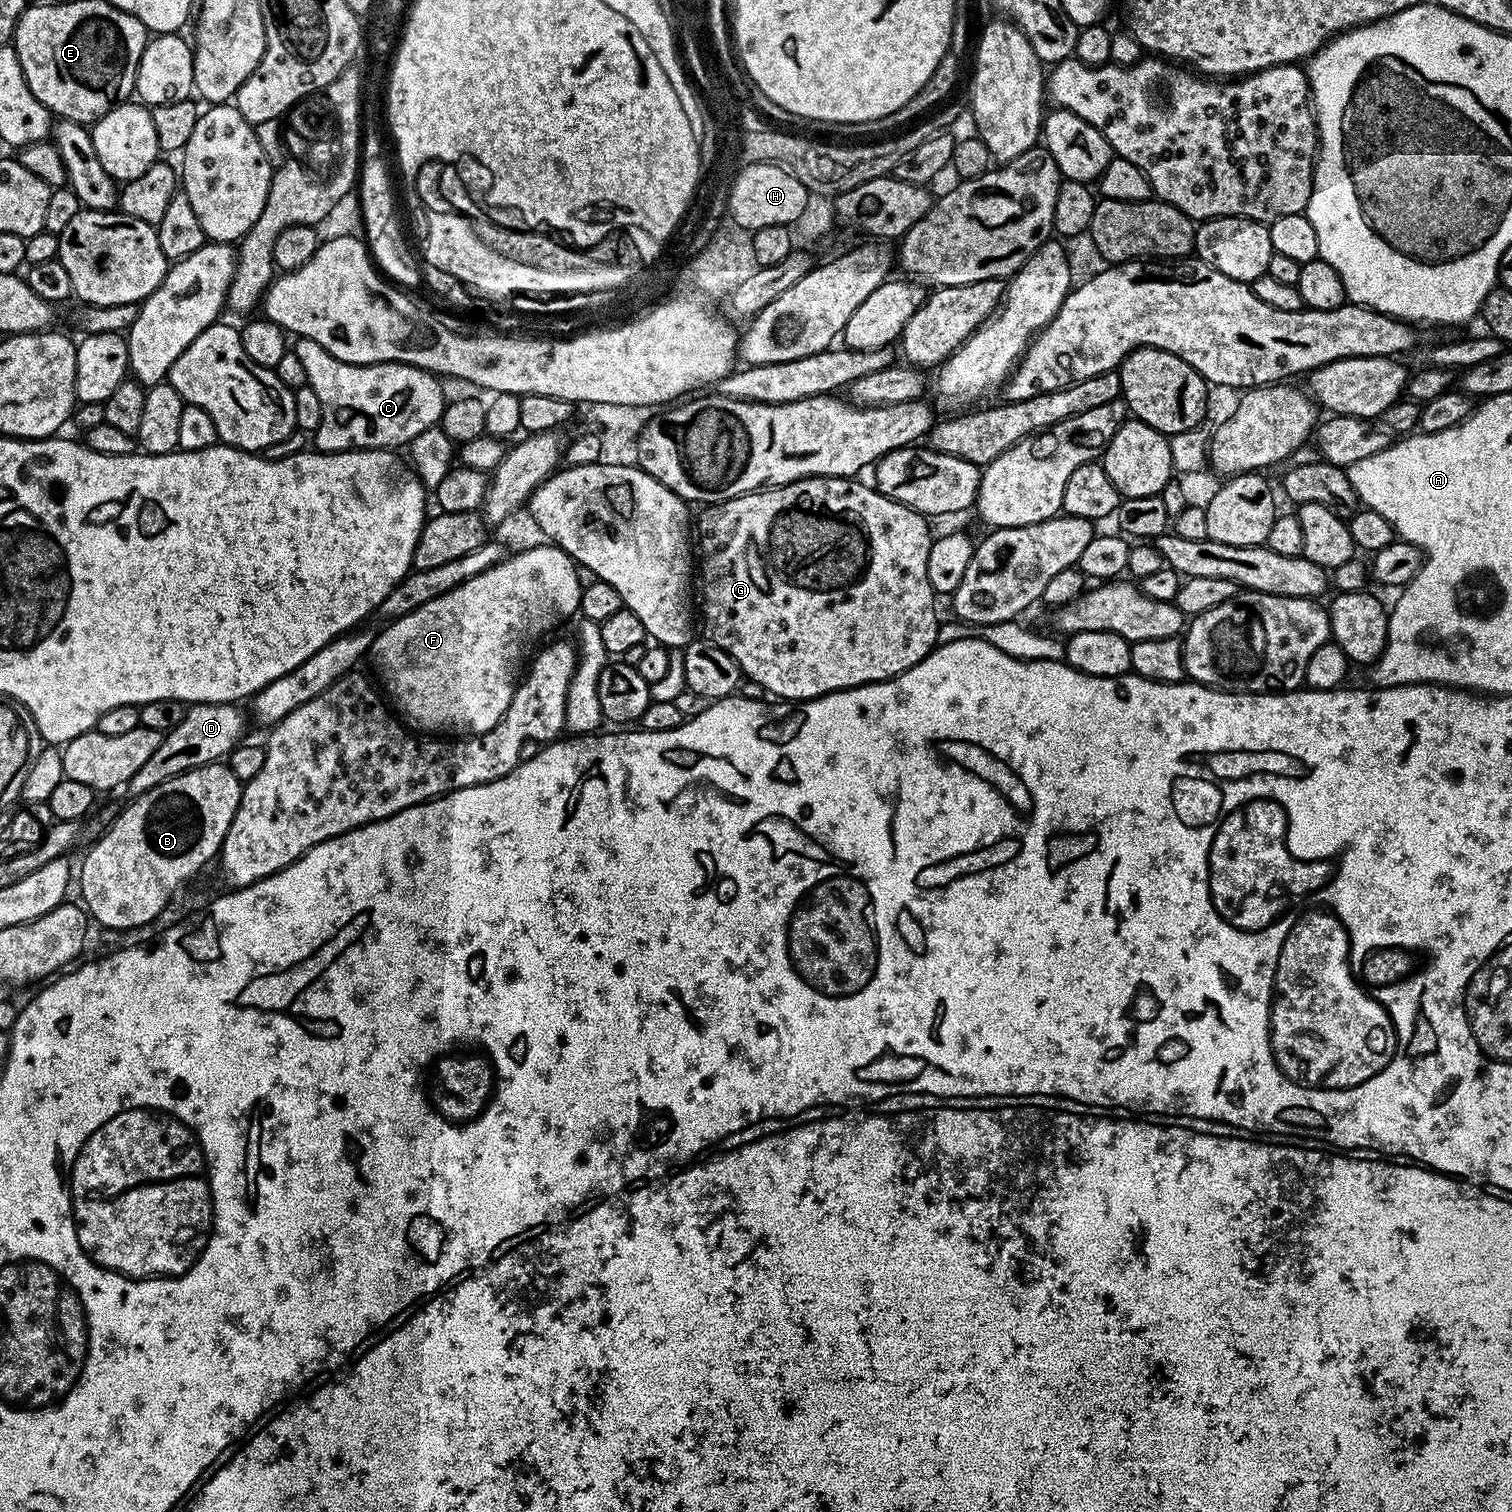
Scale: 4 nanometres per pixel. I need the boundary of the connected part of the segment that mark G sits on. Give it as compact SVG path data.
M808 476L804 480L795 480L793 484L781 484L779 486L768 486L763 490L747 492L745 496L739 496L733 500L726 500L722 504L714 504L703 509L700 516L700 552L698 548L698 580L704 583L704 628L707 639L712 641L714 646L726 650L734 662L738 662L741 673L748 676L760 688L765 688L769 692L767 695L772 698L779 698L784 702L799 702L801 700L817 700L820 696L825 696L831 692L841 692L844 688L857 688L863 684L876 684L880 680L890 680L892 677L910 670L922 658L926 658L928 653L938 644L938 619L936 620L936 600L938 593L932 589L930 578L926 574L926 562L930 562L930 546L934 539L934 532L928 529L929 521L921 512L915 512L913 508L908 508L904 504L894 502L888 496L882 495L875 487L867 488L864 484L859 484L859 479L847 476Z

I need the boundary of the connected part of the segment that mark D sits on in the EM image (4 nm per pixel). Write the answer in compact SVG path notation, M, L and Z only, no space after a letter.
M235 703L231 704L193 704L187 709L174 730L163 733L158 750L150 754L146 766L134 774L126 785L129 797L141 796L146 790L182 774L186 770L201 768L213 762L220 762L236 745L245 739L244 716Z

